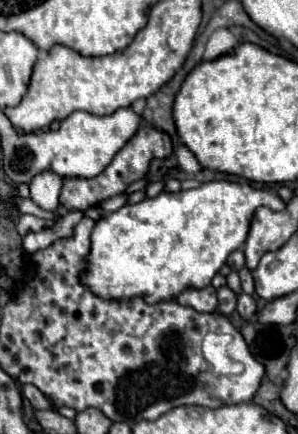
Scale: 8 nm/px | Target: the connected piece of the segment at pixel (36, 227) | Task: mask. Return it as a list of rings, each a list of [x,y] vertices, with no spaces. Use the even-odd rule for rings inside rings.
[[[22,215],[20,217],[20,223],[18,223],[18,233],[24,235],[28,231],[40,231],[43,228],[51,228],[56,224],[56,222],[44,221],[44,219],[38,219],[34,215]]]

